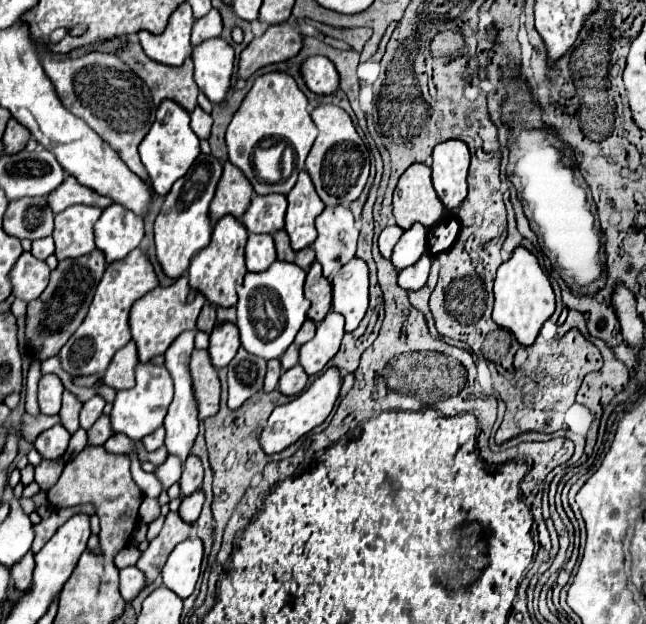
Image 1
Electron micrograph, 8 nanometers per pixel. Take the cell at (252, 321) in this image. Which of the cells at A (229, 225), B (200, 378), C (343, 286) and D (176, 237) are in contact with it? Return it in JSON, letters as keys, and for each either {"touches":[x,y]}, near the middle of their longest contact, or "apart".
{"A":{"touches":[237,287]},"B":"apart","C":"apart","D":"apart"}

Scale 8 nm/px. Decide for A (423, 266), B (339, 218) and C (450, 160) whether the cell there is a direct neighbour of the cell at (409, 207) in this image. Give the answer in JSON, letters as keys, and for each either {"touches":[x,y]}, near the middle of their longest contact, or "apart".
{"A":"apart","B":"apart","C":{"touches":[436,191]}}

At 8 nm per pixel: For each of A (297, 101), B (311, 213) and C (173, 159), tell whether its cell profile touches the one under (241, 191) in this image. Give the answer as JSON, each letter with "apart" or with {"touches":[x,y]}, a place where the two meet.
{"A":{"touches":[244,175]},"B":"apart","C":"apart"}

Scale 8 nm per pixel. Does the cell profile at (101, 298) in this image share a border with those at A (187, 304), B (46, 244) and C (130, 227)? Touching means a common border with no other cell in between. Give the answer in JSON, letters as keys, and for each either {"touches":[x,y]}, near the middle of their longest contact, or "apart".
{"A":{"touches":[132,306]},"B":"apart","C":{"touches":[124,257]}}

